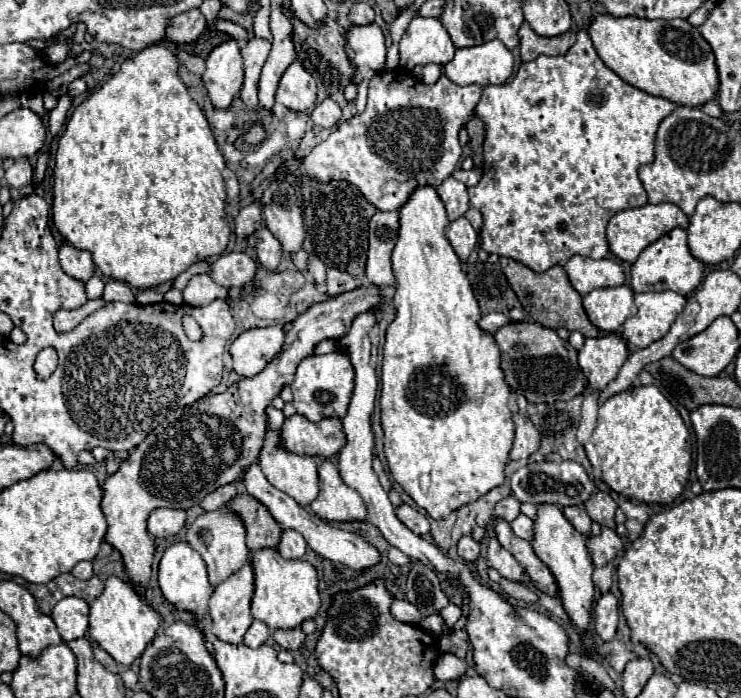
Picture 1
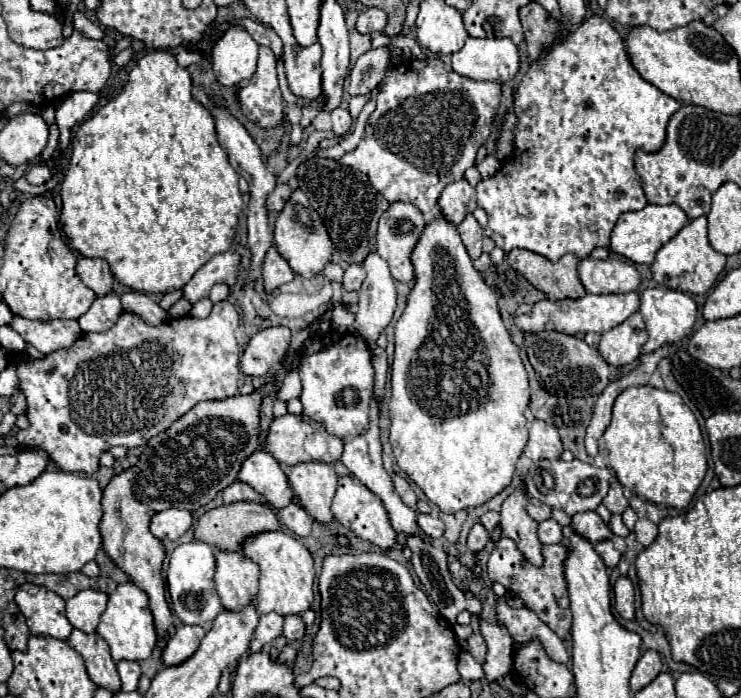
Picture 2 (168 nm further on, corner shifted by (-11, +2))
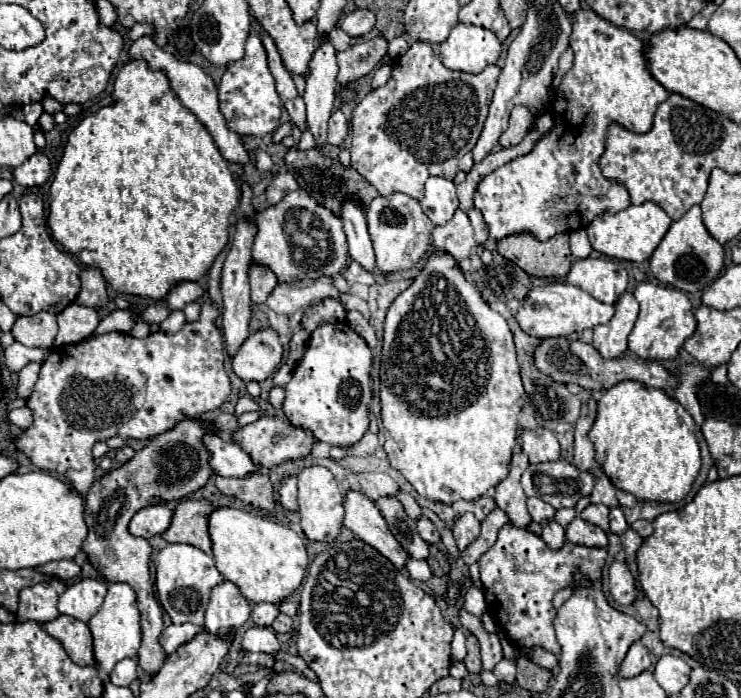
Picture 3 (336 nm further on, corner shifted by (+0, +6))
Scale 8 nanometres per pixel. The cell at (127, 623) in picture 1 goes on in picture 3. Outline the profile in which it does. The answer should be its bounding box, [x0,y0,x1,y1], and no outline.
[88,582,140,682]

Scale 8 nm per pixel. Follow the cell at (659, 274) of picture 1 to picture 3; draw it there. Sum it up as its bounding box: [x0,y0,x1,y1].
[650,206,724,292]

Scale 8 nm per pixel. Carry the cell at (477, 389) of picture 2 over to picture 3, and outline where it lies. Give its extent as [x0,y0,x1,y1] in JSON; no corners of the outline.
[380,250,524,504]

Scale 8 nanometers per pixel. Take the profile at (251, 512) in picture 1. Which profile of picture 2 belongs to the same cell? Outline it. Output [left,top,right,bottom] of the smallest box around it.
[195,502,279,552]

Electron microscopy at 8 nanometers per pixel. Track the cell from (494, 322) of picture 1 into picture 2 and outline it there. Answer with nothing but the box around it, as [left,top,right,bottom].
[515,292,639,334]

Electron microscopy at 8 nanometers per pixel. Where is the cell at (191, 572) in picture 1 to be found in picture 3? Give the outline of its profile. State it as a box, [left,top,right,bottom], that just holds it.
[156,544,224,626]

